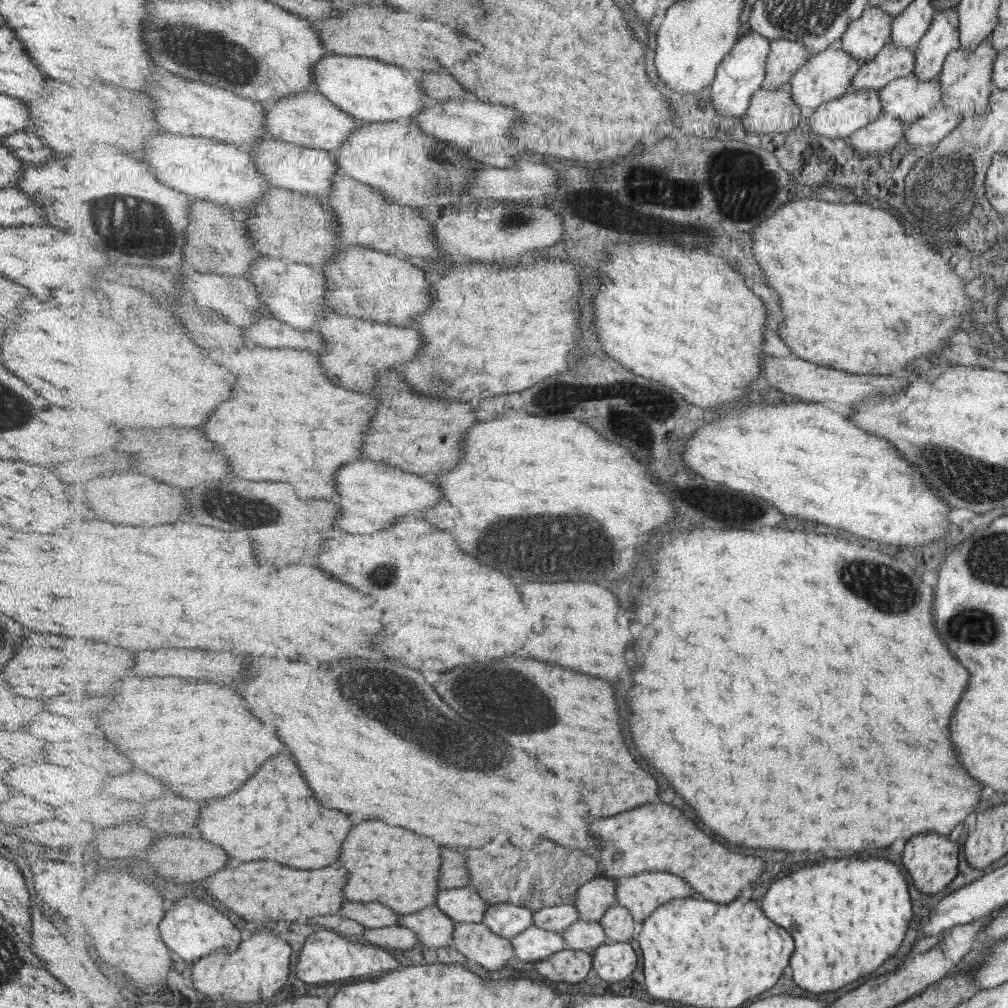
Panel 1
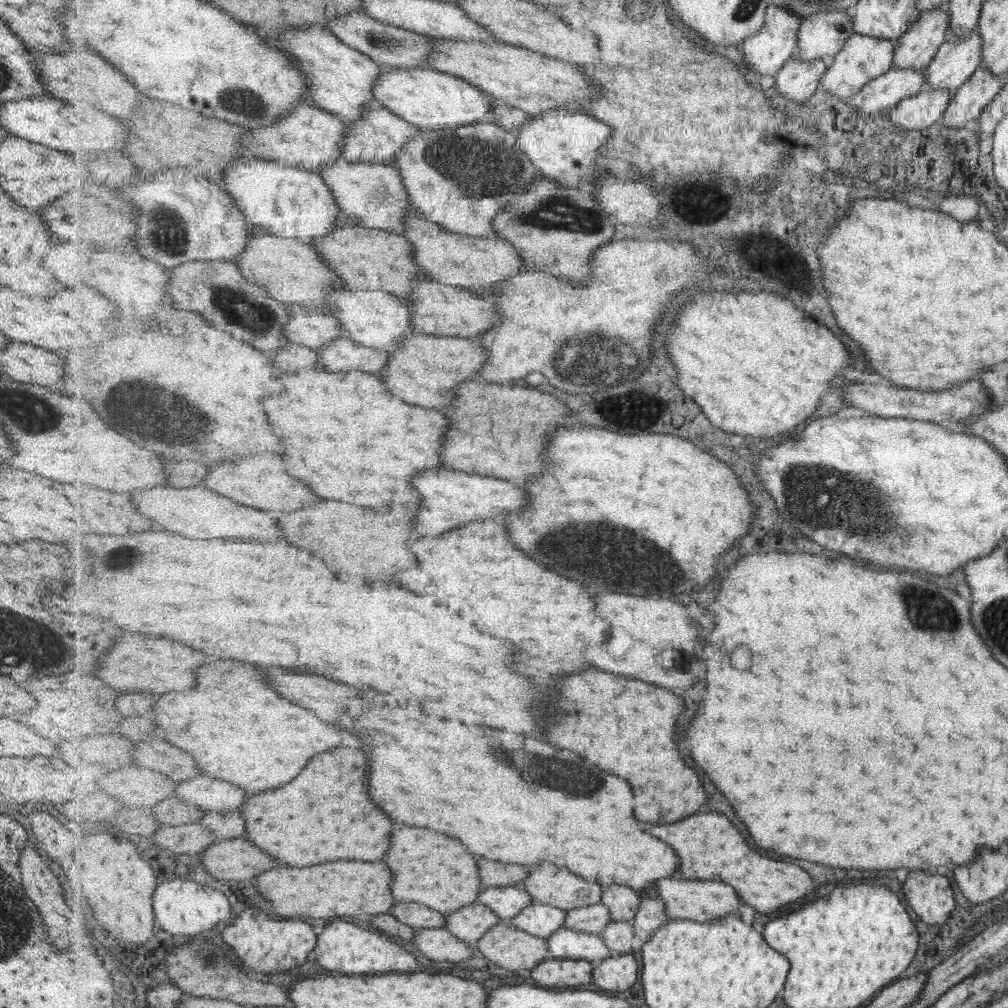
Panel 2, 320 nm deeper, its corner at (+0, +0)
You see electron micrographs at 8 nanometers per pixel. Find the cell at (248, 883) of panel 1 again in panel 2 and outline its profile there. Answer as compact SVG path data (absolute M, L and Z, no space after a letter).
M331 862L331 864L319 864L309 868L275 868L269 872L263 872L257 878L259 892L267 896L273 904L277 916L281 918L293 918L293 916L309 916L323 920L331 916L363 916L363 914L389 913L395 903L391 904L391 868L385 862Z

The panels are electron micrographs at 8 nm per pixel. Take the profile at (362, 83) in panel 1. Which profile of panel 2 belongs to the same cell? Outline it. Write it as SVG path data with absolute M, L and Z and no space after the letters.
M429 66L411 69L386 67L375 89L374 103L393 111L401 118L417 125L422 131L446 128L462 129L471 124L489 121L492 106L496 100L479 88L457 78L453 74L439 72Z

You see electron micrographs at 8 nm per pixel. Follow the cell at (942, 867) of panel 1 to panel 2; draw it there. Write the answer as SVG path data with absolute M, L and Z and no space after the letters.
M917 870L903 882L908 904L925 925L943 924L953 910L953 894L947 876L927 876Z

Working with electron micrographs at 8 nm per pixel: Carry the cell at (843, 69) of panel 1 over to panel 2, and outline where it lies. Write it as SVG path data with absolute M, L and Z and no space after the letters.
M854 33L845 43L844 49L830 60L827 73L821 79L822 88L826 89L827 93L844 100L853 97L873 80L893 70L898 43L891 39Z

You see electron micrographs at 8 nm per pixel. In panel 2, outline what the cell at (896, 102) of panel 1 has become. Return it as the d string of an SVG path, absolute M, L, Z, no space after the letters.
M977 28L962 39L947 34L947 40L922 70L925 75L924 88L949 92L959 89L981 65L982 45Z

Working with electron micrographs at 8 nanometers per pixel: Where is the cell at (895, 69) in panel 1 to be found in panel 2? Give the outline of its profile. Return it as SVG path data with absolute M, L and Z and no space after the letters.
M939 6L919 14L910 34L897 40L894 68L925 70L937 49L947 40L949 19L945 9Z

